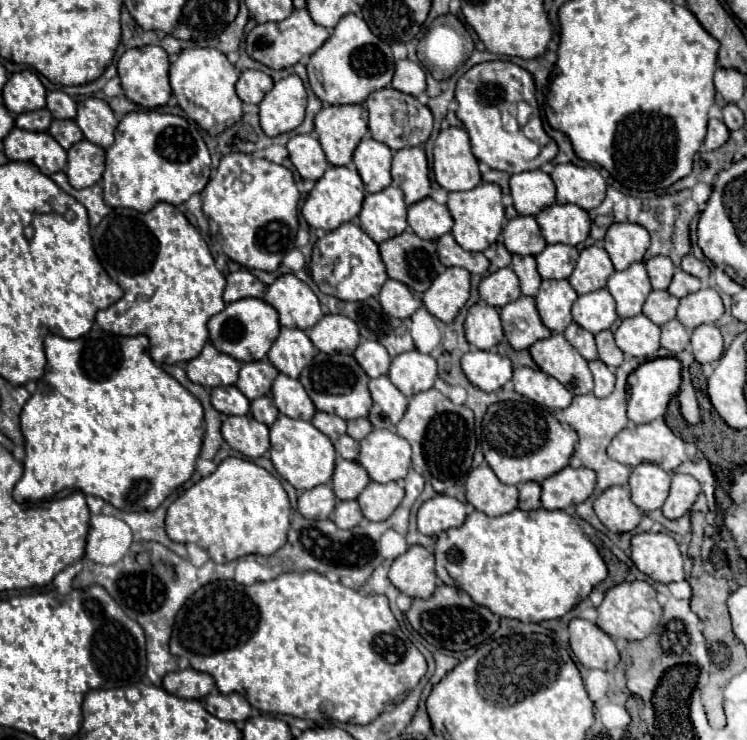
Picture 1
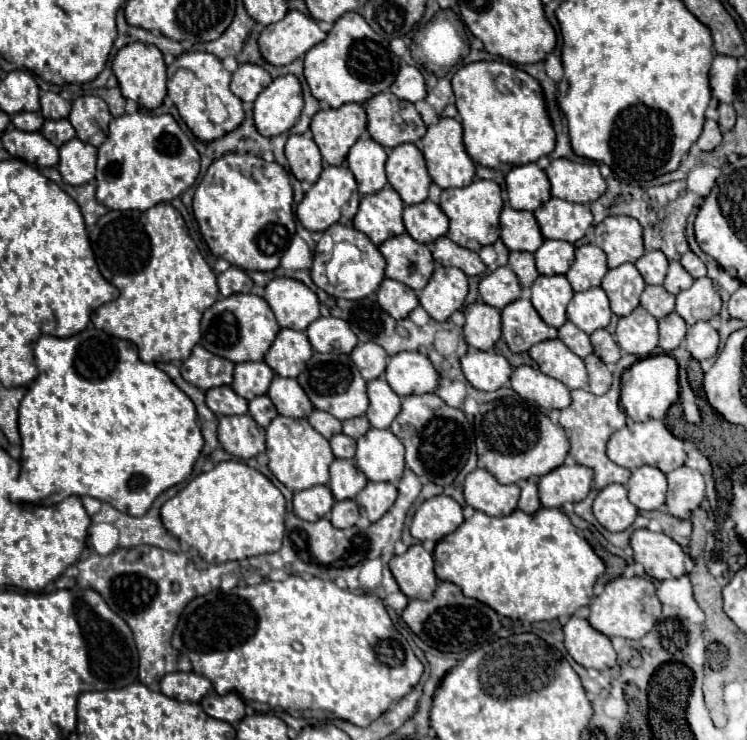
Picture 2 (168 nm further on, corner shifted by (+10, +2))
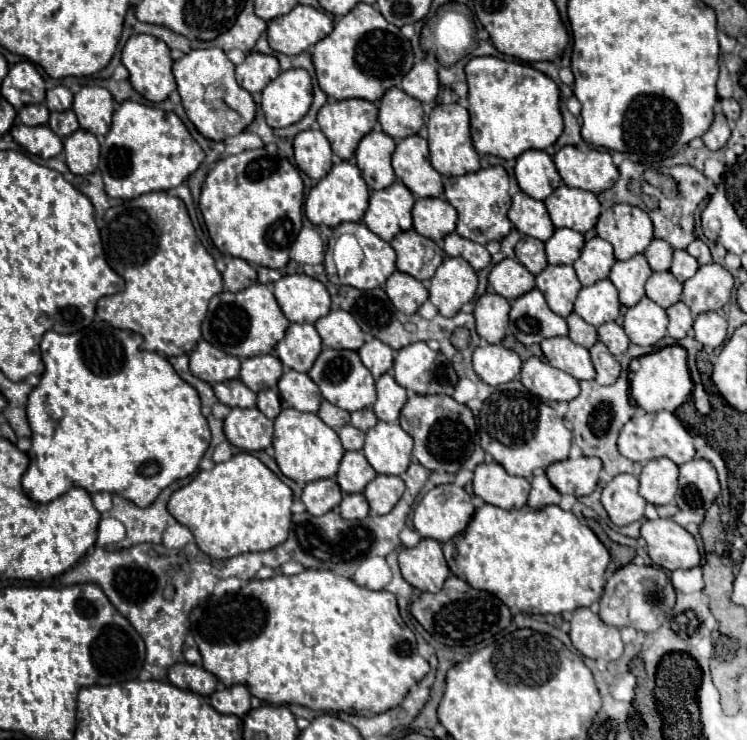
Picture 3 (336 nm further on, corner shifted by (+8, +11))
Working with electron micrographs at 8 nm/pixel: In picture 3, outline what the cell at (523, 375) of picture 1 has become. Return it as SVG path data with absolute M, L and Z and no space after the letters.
M529 357L519 373L519 381L537 397L547 401L571 401L579 395L579 381L549 363Z

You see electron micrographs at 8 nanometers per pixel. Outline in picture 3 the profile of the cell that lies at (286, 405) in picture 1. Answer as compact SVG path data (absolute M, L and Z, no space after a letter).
M285 371L277 383L279 397L287 407L297 411L311 411L315 413L321 405L319 387L309 379L307 373L299 371Z

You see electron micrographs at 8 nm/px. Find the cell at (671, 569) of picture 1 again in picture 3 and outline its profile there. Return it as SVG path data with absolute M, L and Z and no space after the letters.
M671 519L645 521L641 525L641 537L647 543L647 555L661 569L691 569L701 563L695 539Z

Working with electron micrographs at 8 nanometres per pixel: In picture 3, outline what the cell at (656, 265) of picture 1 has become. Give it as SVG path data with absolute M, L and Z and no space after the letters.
M653 239L643 255L653 271L669 271L673 249L671 249L671 245L667 245L667 241Z

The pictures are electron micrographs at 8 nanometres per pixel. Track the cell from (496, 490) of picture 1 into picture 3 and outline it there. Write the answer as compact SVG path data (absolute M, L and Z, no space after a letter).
M481 463L475 469L473 491L485 503L501 509L521 509L527 503L529 481L509 475L499 463Z

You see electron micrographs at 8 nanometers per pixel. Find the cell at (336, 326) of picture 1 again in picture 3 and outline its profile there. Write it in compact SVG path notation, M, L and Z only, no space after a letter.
M341 309L331 311L329 315L321 317L315 323L315 329L317 329L319 337L323 339L323 345L331 347L331 349L357 351L365 341L365 335L359 329L357 321L351 317L351 313L341 311Z

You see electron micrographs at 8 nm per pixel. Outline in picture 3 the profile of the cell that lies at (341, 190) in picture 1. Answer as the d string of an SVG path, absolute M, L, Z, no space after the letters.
M339 161L331 171L309 191L305 199L305 215L313 225L335 227L343 221L361 221L369 203L369 187L365 185L359 167L349 161Z

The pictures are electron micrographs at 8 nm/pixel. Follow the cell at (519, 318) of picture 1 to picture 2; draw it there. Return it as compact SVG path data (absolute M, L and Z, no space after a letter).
M519 298L503 308L503 340L511 352L527 352L533 344L557 338L557 328L545 324L531 300Z

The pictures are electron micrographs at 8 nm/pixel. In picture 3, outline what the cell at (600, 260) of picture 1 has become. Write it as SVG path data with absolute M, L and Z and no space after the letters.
M593 237L583 245L581 257L573 263L573 267L577 271L581 285L593 285L595 281L607 279L613 263L615 257L611 243L607 243L601 237Z

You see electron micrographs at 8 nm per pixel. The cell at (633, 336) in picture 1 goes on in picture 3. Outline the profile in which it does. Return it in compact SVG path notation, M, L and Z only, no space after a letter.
M643 297L625 313L623 329L635 345L655 345L667 335L667 313L649 297Z

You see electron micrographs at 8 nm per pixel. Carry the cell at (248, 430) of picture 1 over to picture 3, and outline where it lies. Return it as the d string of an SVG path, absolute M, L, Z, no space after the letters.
M233 407L223 421L223 431L227 441L243 451L261 451L273 441L273 421L257 407Z

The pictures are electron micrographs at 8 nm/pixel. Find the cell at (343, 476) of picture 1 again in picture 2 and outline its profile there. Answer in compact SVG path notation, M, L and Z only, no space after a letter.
M333 460L329 488L337 500L355 498L365 486L367 478L361 474L355 460Z

